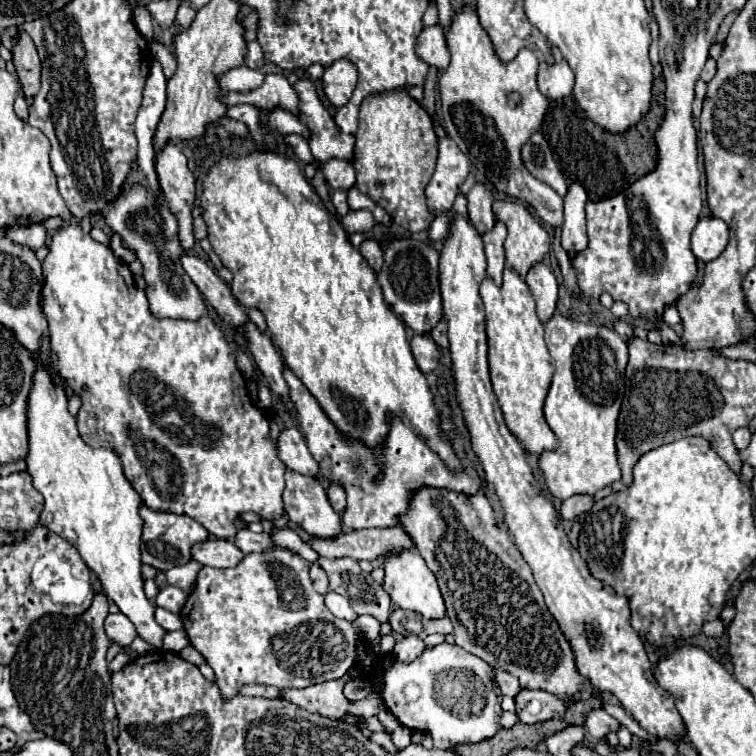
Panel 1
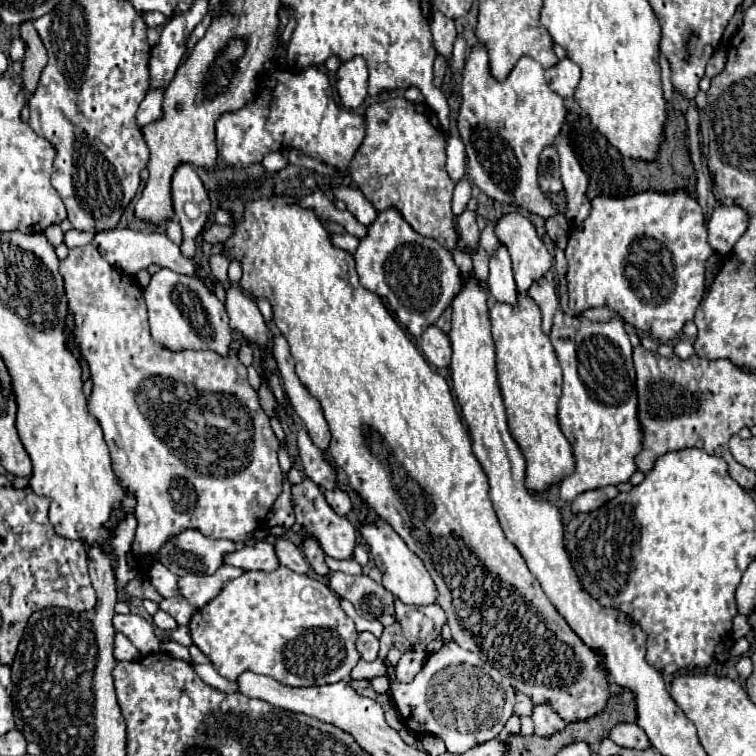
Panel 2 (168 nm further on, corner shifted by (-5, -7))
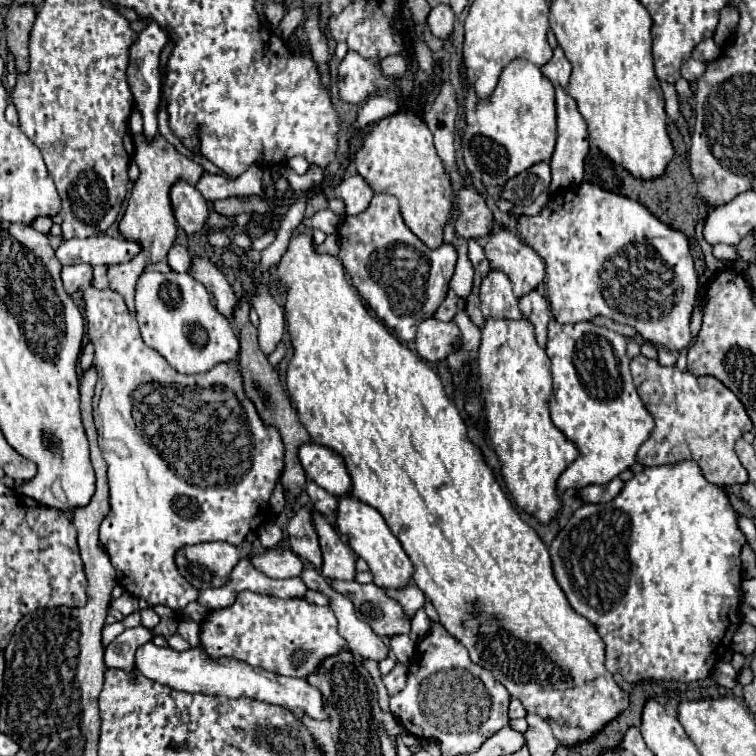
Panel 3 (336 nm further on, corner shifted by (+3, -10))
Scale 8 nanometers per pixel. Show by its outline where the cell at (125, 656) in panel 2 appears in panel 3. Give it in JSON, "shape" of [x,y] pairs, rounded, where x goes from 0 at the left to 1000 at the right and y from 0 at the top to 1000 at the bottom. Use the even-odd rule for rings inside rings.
{"shape":[[[181,828],[181,831],[168,831],[163,833],[142,857],[139,857],[139,878],[144,884],[163,884],[163,886],[173,886],[179,881],[176,876],[176,865],[181,862],[181,854],[189,854],[192,849],[197,849],[202,844],[202,839],[197,839],[197,833],[192,828]]]}

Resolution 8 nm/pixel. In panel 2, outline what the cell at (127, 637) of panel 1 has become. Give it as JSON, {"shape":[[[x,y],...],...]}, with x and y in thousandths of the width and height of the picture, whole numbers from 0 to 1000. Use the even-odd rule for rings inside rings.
{"shape":[[[171,811],[171,813],[152,813],[149,816],[149,827],[152,827],[152,832],[157,837],[168,840],[189,866],[210,861],[210,851],[213,848],[205,840],[202,827],[194,824],[189,816],[176,813],[176,811]]]}

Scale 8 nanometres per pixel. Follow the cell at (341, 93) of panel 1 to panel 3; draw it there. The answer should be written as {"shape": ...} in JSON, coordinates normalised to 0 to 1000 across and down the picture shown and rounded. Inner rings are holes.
{"shape":[[[459,69],[456,79],[448,85],[448,101],[446,101],[446,103],[448,103],[448,106],[446,106],[448,127],[451,127],[454,135],[462,135],[462,138],[478,138],[491,122],[509,119],[509,116],[515,116],[517,111],[522,111],[520,103],[507,101],[504,87],[496,87],[491,79],[478,77],[472,69]]]}

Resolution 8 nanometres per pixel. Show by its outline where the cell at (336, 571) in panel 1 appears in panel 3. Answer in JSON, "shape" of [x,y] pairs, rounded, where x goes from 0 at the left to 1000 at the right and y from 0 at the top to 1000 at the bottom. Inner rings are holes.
{"shape":[[[440,767],[438,775],[467,796],[472,817],[485,823],[496,839],[520,841],[541,836],[544,825],[536,820],[530,802],[520,796],[507,778],[496,772],[472,772],[454,767]]]}

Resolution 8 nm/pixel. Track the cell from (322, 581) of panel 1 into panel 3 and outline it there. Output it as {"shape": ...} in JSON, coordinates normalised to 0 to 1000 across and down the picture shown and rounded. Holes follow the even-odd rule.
{"shape":[[[403,672],[390,675],[380,693],[380,706],[382,706],[382,722],[385,728],[409,743],[414,751],[425,751],[425,728],[419,717],[419,704],[411,690],[411,680]]]}

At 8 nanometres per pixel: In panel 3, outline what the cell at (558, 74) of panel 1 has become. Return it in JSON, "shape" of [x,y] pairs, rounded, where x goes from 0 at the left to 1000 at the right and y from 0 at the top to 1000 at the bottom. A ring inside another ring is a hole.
{"shape":[[[734,63],[731,77],[721,87],[716,87],[716,95],[718,95],[721,103],[729,106],[729,111],[750,116],[753,103],[755,103],[755,85],[747,77],[747,71],[745,71],[742,63]]]}

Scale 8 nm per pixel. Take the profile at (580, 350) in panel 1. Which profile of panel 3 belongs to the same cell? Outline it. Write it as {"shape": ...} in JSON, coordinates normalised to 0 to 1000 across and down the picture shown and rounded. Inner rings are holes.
{"shape":[[[726,426],[724,471],[731,495],[729,556],[766,595],[766,606],[739,630],[737,648],[742,653],[750,646],[766,648],[782,640],[803,640],[832,622],[840,614],[845,590],[866,563],[837,511],[827,458],[827,444],[782,426]]]}

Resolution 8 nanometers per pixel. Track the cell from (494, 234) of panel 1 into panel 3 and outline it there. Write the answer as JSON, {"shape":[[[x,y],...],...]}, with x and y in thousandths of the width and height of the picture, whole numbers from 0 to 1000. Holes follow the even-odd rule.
{"shape":[[[647,357],[647,362],[636,373],[636,413],[642,421],[673,421],[687,423],[689,410],[684,405],[684,394],[676,384],[676,373],[663,357]]]}

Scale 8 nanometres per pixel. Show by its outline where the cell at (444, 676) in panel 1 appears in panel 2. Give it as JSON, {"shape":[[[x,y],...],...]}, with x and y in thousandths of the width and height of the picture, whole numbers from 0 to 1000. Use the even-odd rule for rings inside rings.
{"shape":[[[602,848],[586,851],[581,861],[570,864],[560,885],[549,893],[544,903],[522,901],[517,906],[517,922],[520,922],[522,935],[528,935],[530,948],[538,951],[538,959],[536,959],[538,964],[544,964],[546,970],[557,970],[557,972],[570,970],[575,975],[583,975],[594,996],[615,996],[634,983],[655,978],[665,967],[671,951],[679,946],[679,933],[681,933],[681,911],[676,909],[673,898],[668,898],[657,885],[639,877],[631,864],[610,858]]]}

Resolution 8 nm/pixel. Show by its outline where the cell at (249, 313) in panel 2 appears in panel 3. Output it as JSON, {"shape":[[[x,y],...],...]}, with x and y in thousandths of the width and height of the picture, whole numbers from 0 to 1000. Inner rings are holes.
{"shape":[[[263,339],[255,341],[255,354],[250,357],[250,362],[274,381],[282,405],[284,405],[298,421],[308,423],[308,415],[311,415],[311,410],[313,410],[316,392],[311,389],[308,378],[306,378],[303,370],[298,368],[298,362],[295,362],[284,349],[279,349],[276,344],[269,344],[269,341],[263,341]]]}

